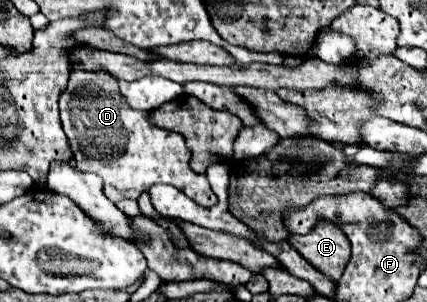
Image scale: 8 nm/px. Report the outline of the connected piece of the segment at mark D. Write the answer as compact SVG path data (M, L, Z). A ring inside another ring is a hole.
M70 67L68 87L62 91L58 105L74 165L82 171L100 175L104 181L104 195L114 203L120 199L138 199L154 183L168 183L202 207L216 205L218 199L206 175L194 173L188 165L190 151L184 137L150 123L148 111L128 107L118 91L118 79L108 75L108 71L80 71L80 67ZM72 85L86 87L74 91Z

